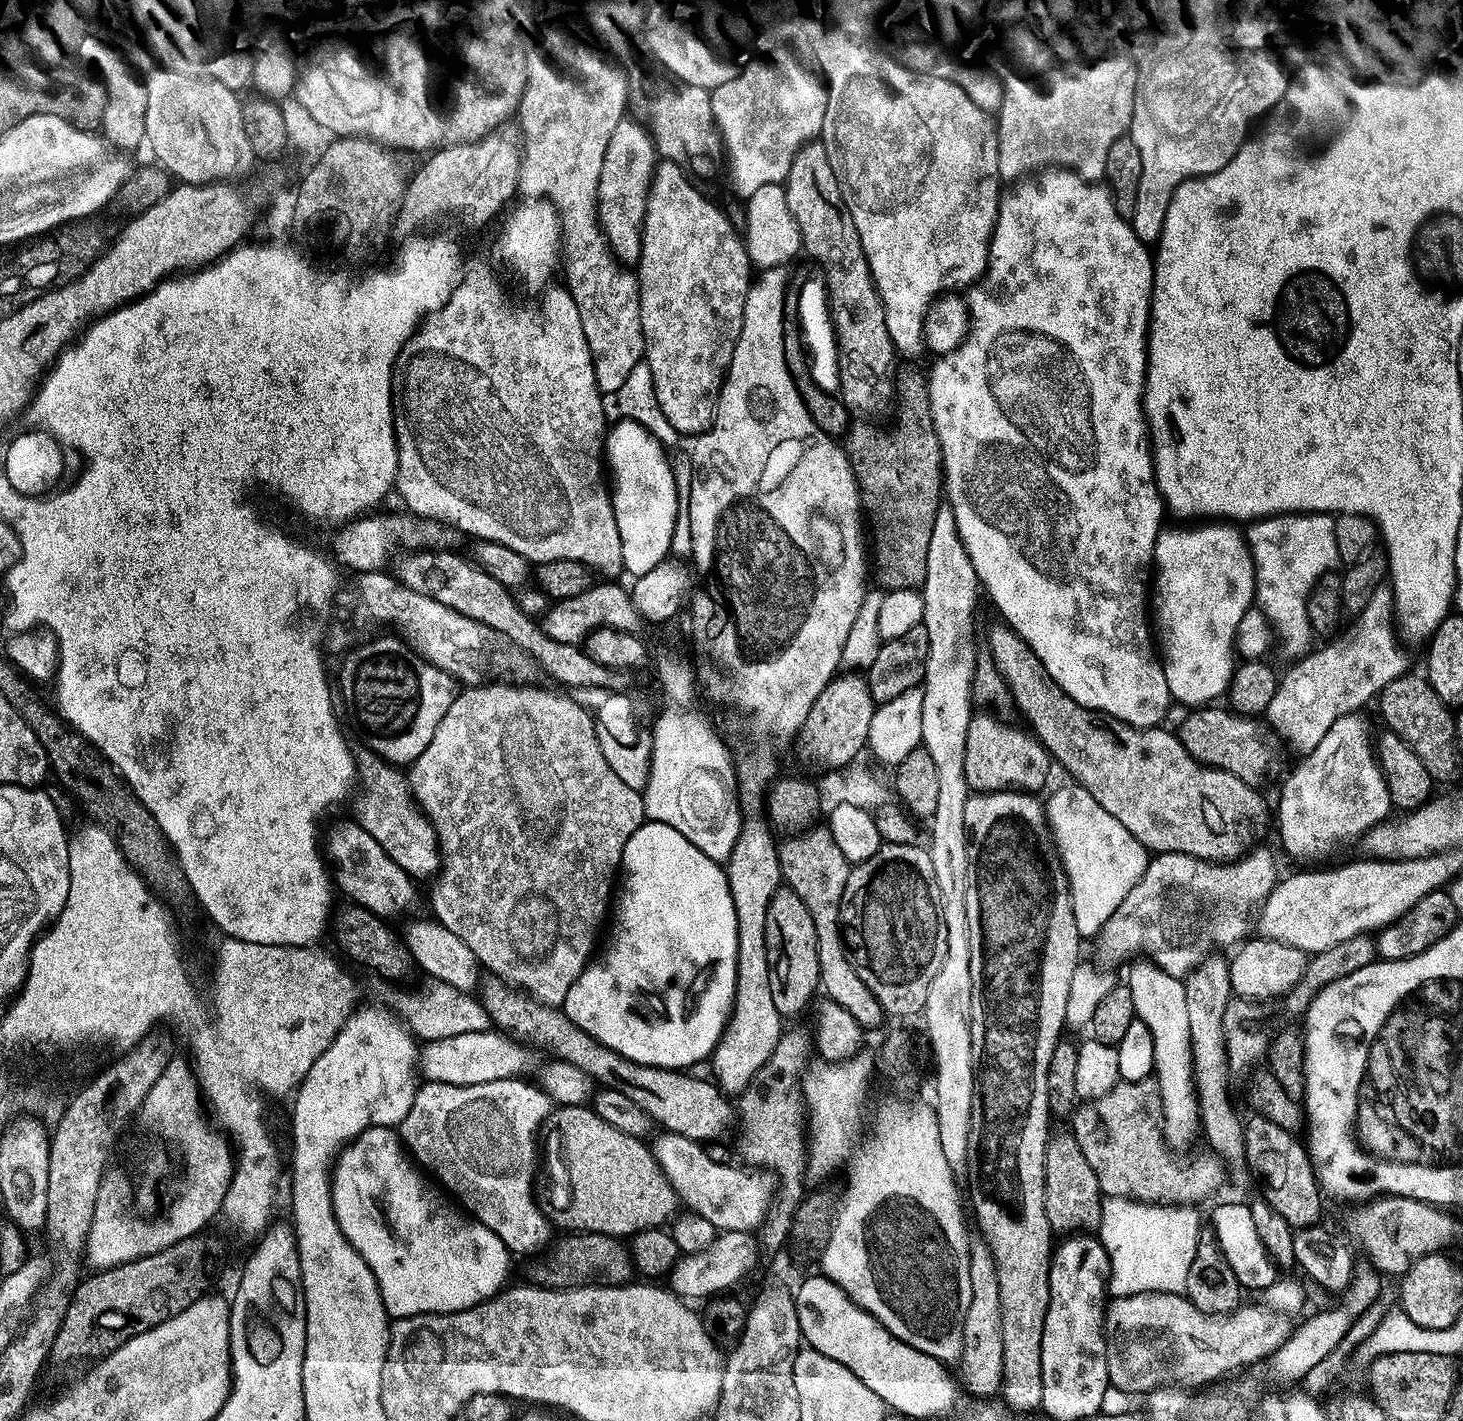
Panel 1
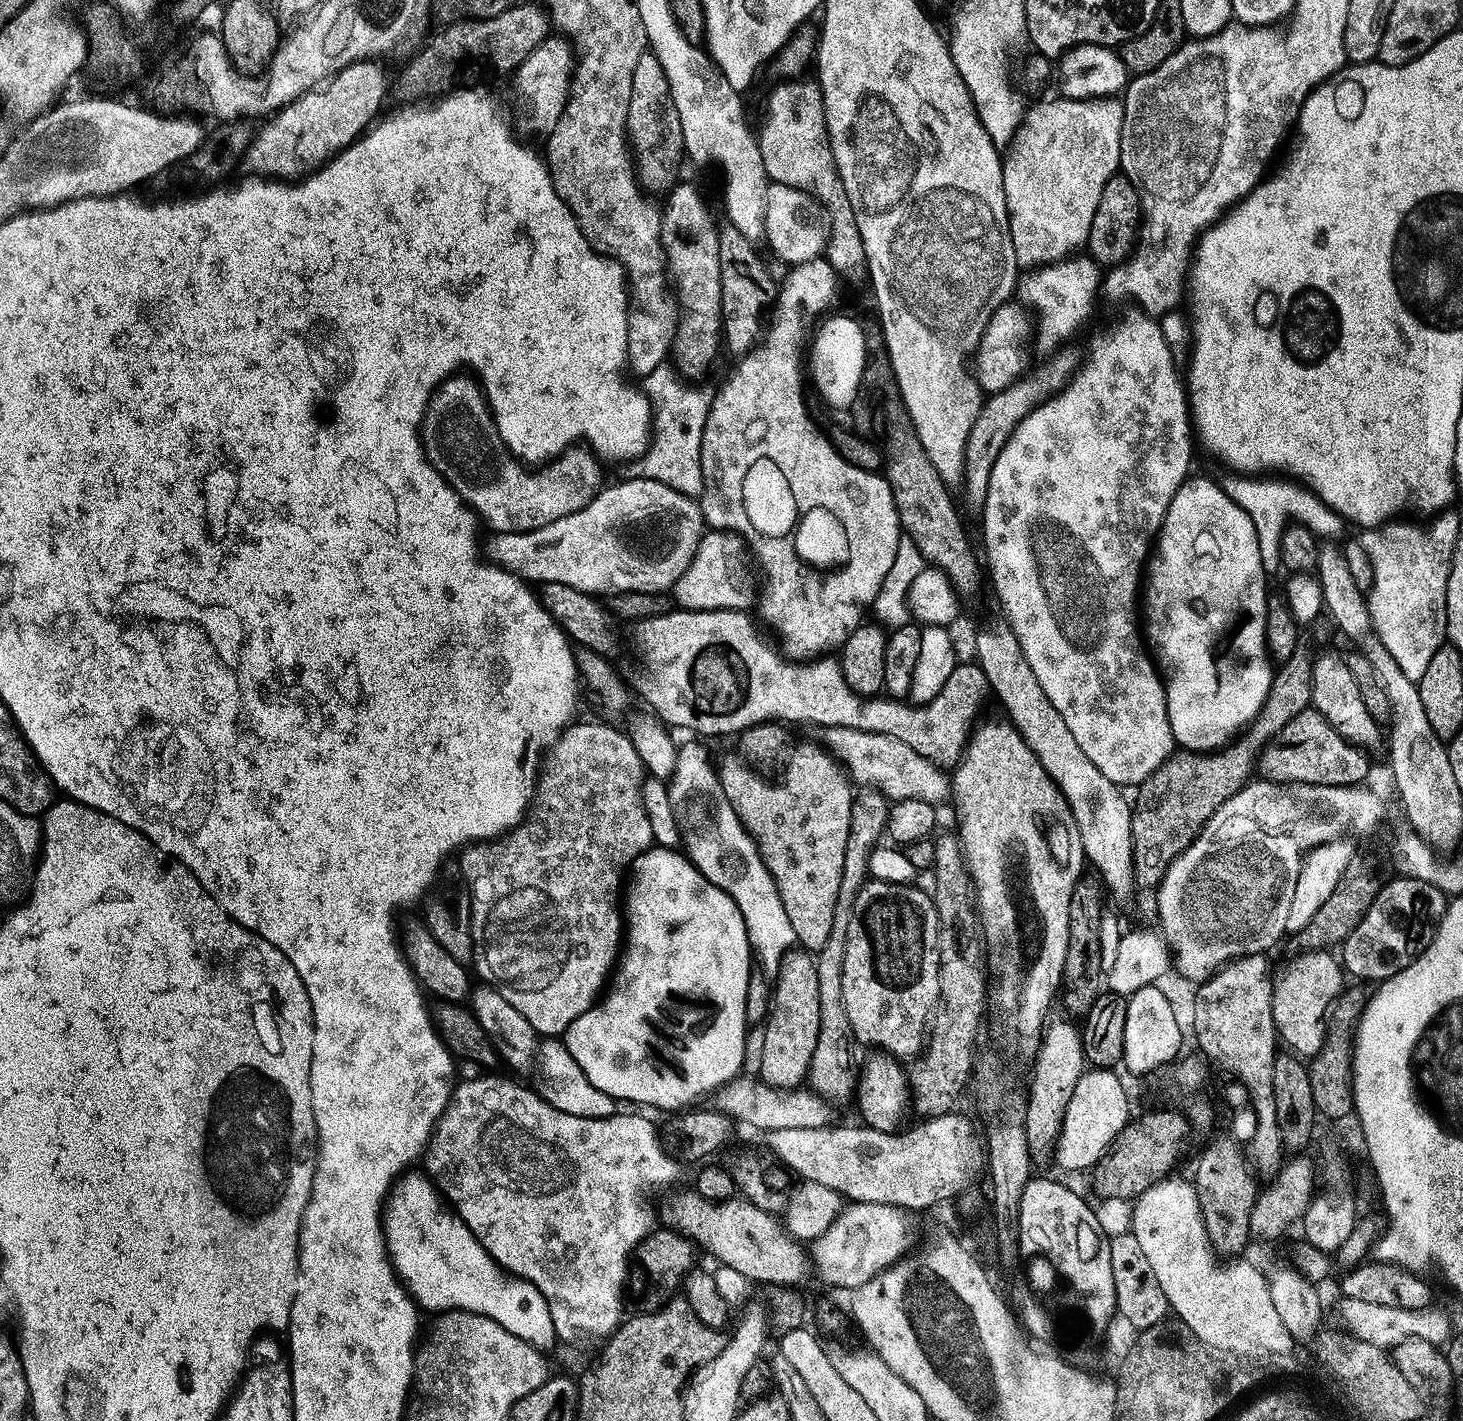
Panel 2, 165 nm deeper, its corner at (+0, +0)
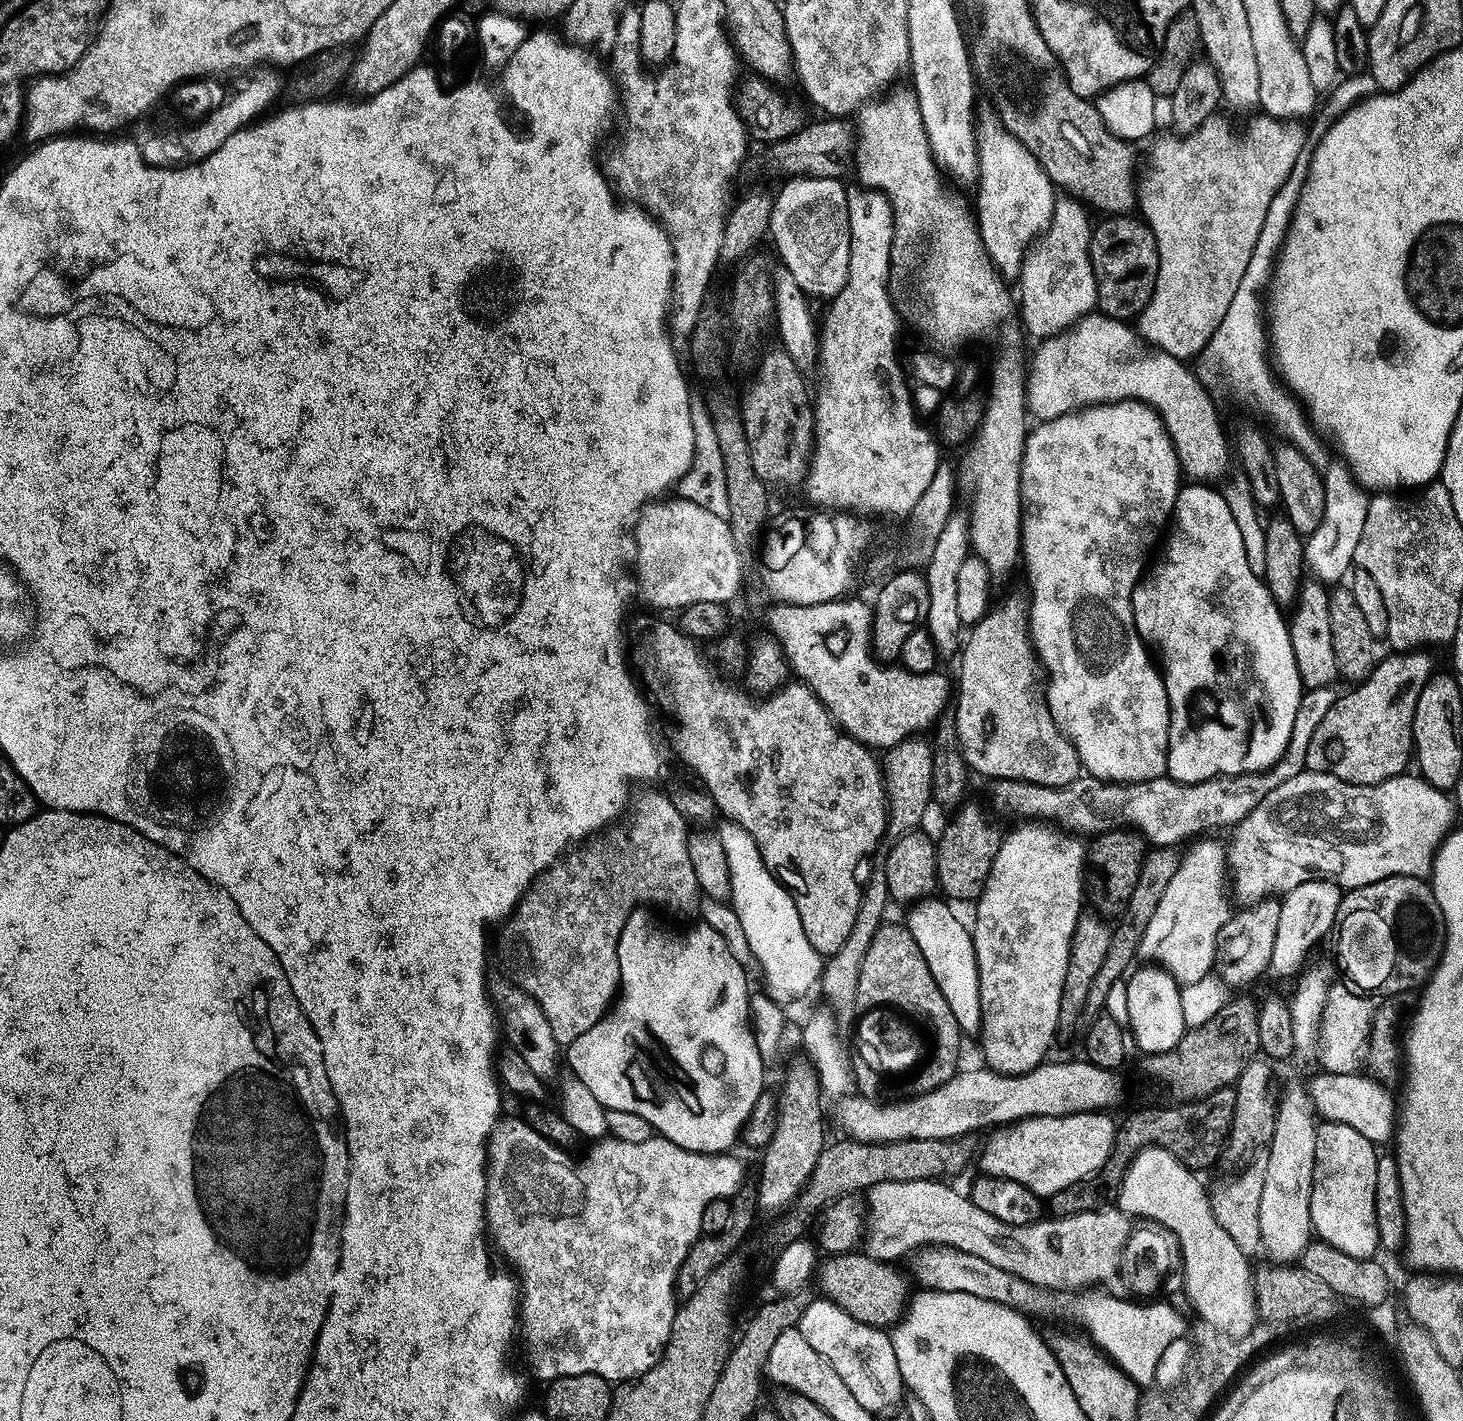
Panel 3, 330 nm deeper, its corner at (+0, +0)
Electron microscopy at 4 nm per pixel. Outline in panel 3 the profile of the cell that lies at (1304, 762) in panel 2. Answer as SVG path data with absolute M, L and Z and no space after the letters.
M1401 651L1389 654L1381 659L1373 668L1368 679L1361 680L1348 693L1337 695L1334 706L1326 710L1326 718L1318 722L1318 730L1310 738L1306 750L1305 769L1309 772L1329 772L1334 778L1351 784L1377 784L1386 782L1395 776L1405 775L1407 764L1410 764L1412 746L1412 719L1418 702L1418 694L1422 694L1422 686L1434 674L1431 651Z

